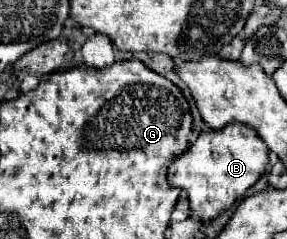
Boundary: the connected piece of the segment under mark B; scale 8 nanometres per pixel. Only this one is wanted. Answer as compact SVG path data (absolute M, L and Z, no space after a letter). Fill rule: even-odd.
M231 123L219 131L203 131L197 141L169 165L167 181L181 187L189 195L191 213L201 221L213 221L225 213L267 169L267 145L239 123Z

